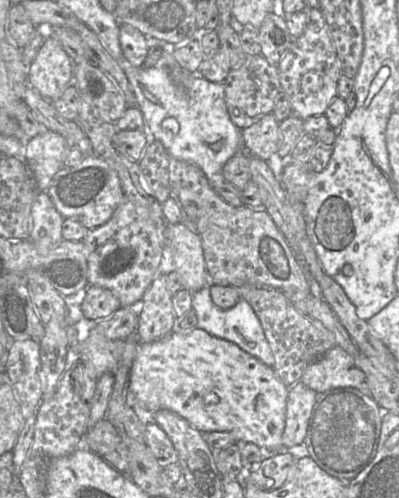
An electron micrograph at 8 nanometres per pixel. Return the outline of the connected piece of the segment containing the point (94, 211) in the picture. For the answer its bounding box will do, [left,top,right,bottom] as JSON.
[45,153,124,229]

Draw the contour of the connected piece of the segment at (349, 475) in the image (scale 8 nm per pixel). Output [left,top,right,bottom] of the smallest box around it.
[303,387,382,482]

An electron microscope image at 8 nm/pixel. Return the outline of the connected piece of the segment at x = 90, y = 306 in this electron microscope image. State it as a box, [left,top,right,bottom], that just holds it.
[80,285,121,321]

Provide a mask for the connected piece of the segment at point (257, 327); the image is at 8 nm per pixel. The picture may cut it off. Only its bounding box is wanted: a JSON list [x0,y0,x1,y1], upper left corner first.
[192,286,274,367]

